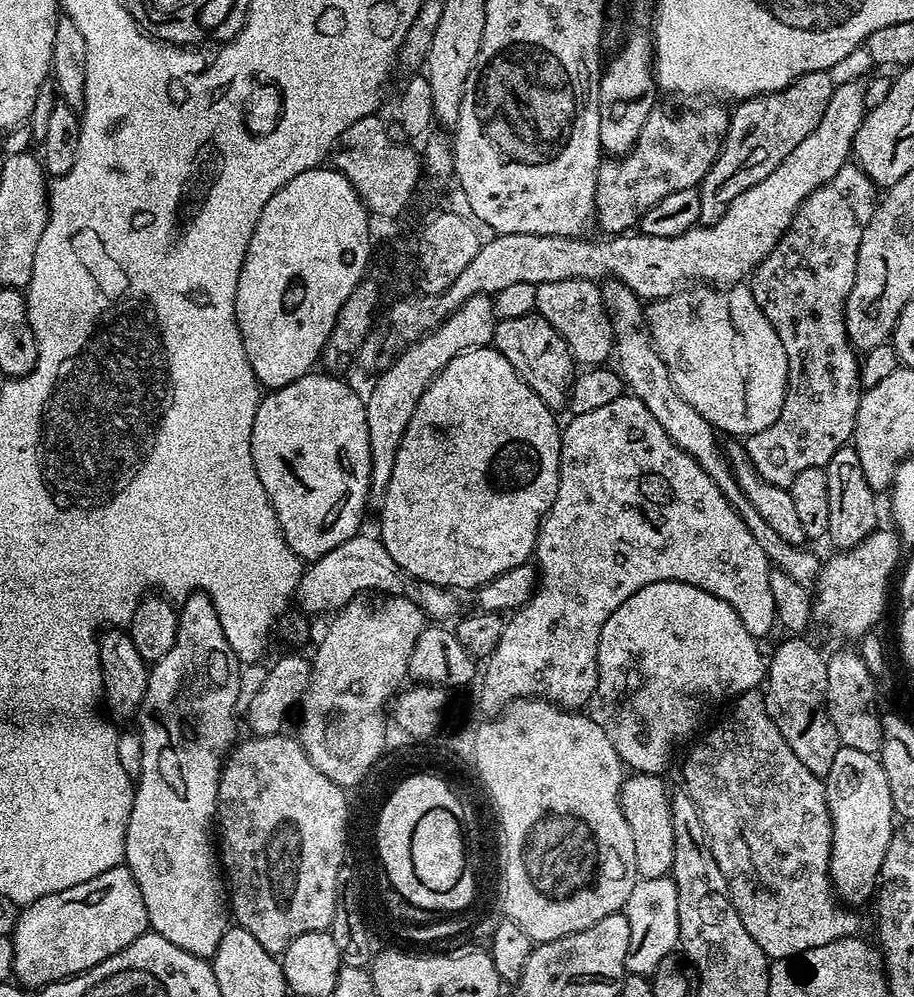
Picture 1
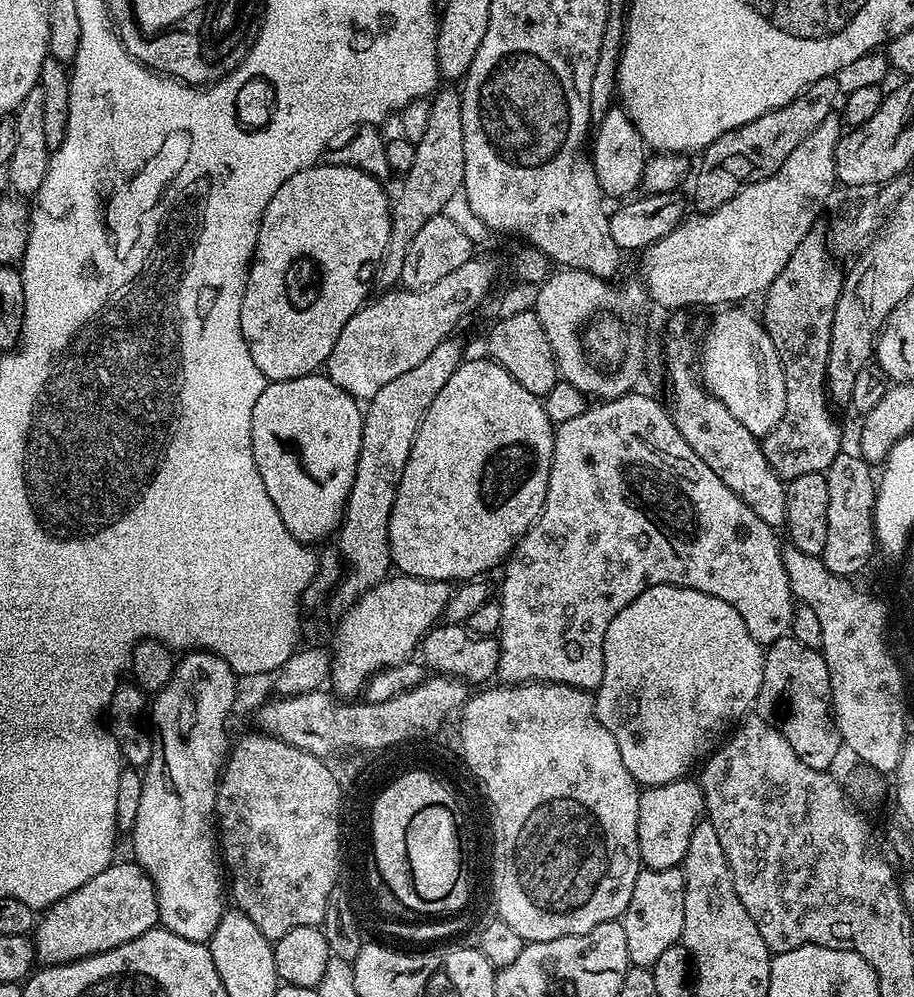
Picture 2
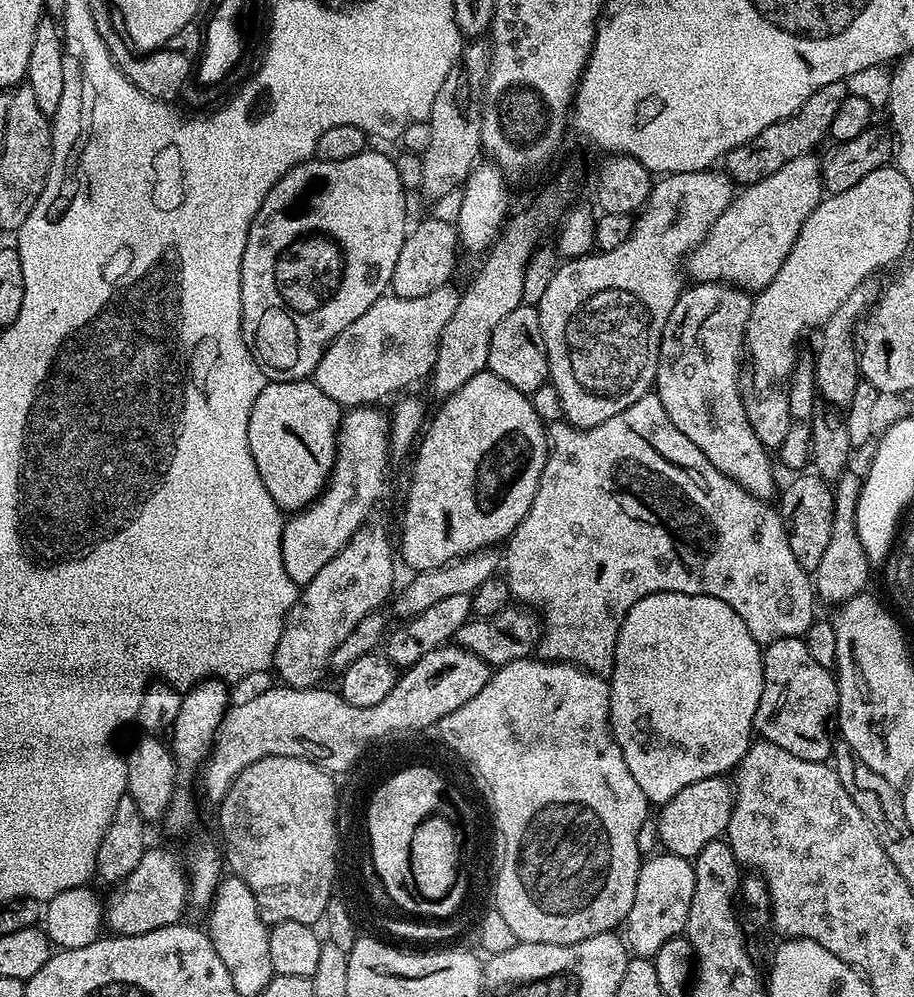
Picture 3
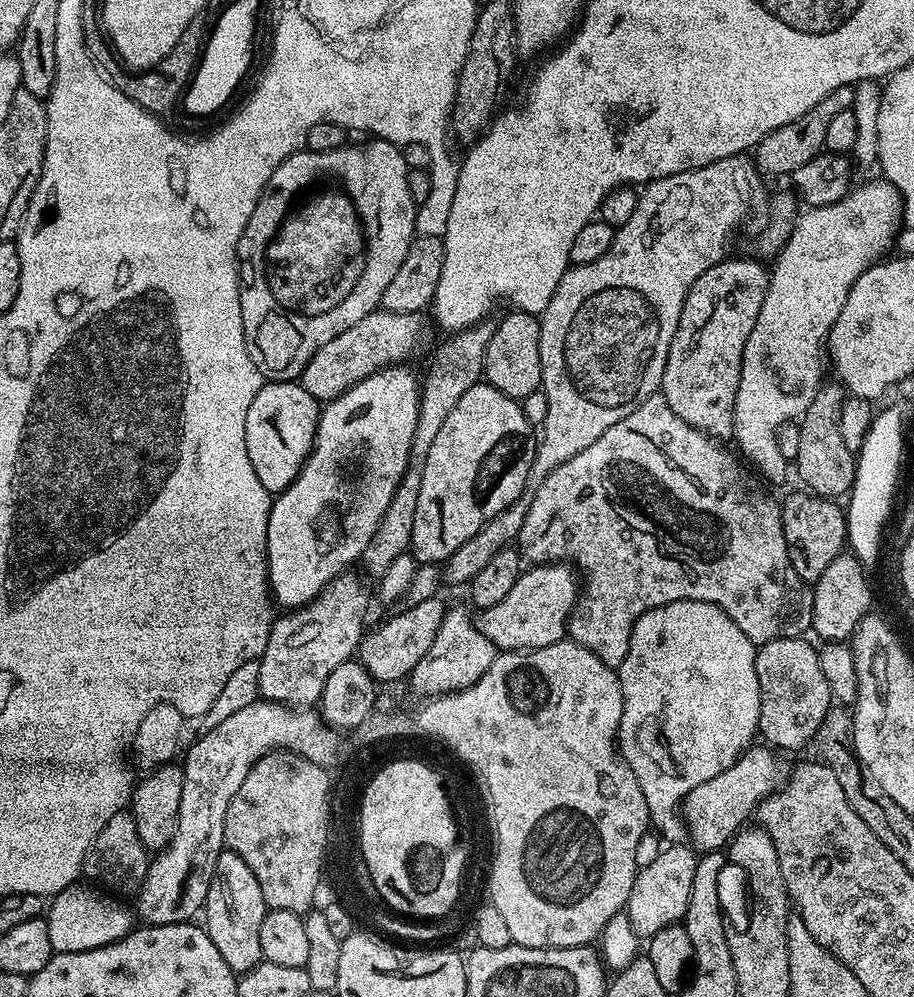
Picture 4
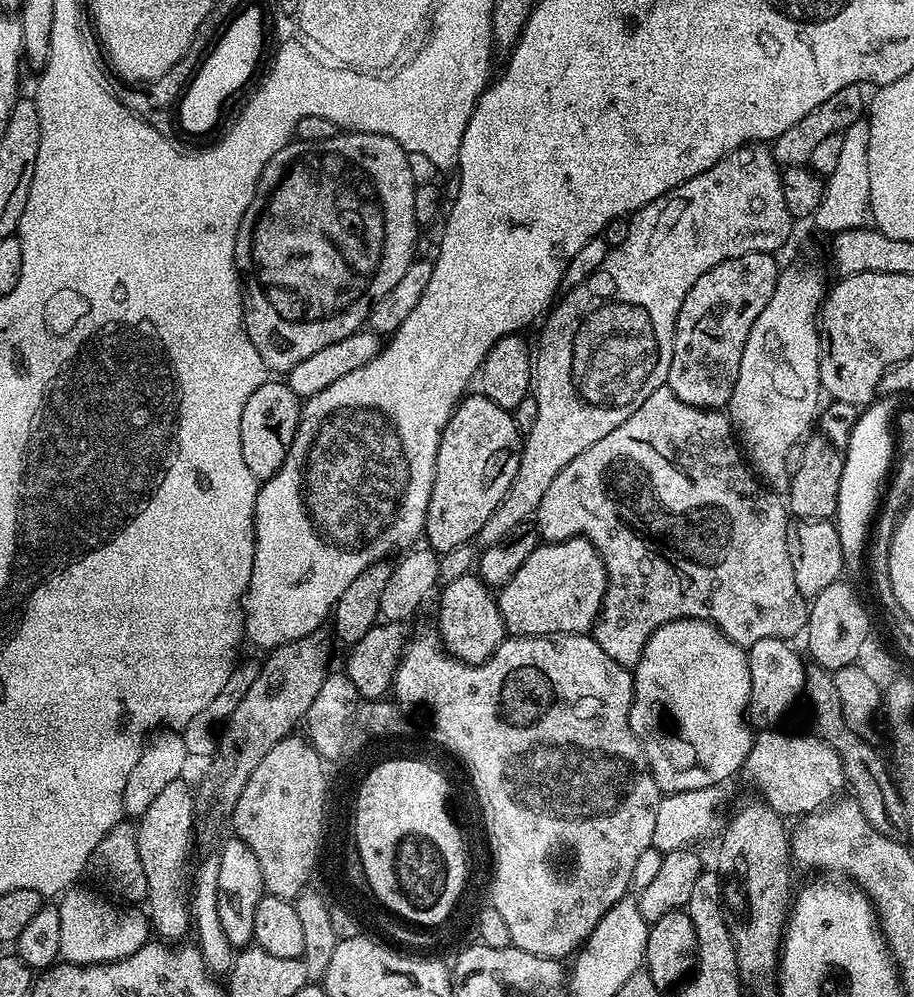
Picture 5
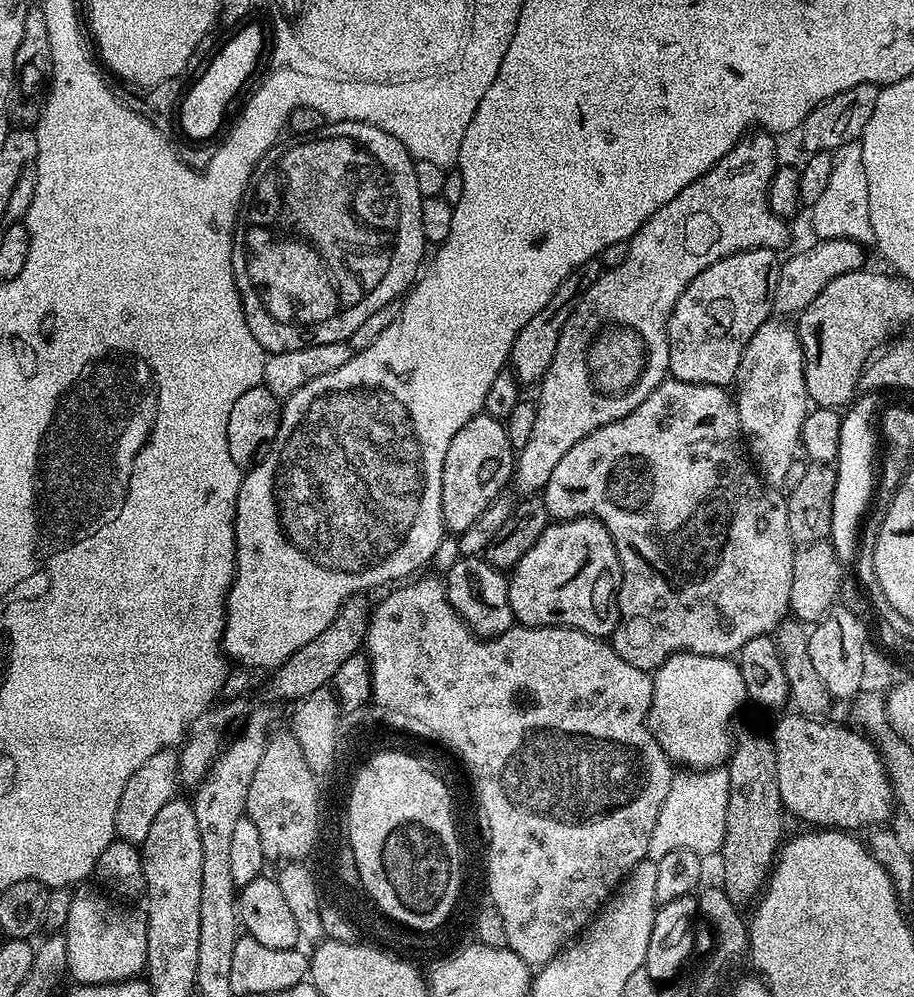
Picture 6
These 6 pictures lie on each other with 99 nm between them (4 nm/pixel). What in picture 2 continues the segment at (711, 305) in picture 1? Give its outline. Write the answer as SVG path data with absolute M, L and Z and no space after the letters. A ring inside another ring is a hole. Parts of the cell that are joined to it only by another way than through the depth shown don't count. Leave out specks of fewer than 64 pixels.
M728 306L717 311L720 313L713 318L698 348L698 376L708 393L718 398L718 402L722 402L722 406L726 406L726 410L730 410L730 414L734 414L734 418L738 418L738 422L750 430L750 434L762 438L771 428L778 426L786 410L786 378L782 374L778 350L763 323L740 308L743 307Z

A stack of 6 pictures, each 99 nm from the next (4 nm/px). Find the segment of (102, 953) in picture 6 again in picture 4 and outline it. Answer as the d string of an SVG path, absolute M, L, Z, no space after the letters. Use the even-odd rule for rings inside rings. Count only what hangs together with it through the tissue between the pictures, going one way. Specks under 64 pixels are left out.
M84 882L74 883L51 897L46 908L46 919L53 953L94 950L118 942L123 936L128 935L134 927L134 916L118 901L120 900L105 894L99 887L89 886Z

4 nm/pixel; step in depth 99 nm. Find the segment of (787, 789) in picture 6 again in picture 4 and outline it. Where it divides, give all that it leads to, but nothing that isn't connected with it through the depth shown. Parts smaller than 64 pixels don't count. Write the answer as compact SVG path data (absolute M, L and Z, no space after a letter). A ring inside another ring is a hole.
M749 747L739 760L722 770L722 774L714 774L710 782L694 786L694 790L690 790L690 794L684 800L682 824L688 827L687 839L697 853L721 851L732 837L749 823L750 817L761 802L785 783L786 768L784 772L779 758L776 757L779 755L771 747L756 747Z

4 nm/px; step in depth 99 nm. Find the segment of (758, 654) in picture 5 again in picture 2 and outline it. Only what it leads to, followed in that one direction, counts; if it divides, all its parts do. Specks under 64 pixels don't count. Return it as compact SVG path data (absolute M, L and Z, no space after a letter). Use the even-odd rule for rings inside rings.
M786 635L778 642L767 645L764 653L764 669L762 670L762 686L754 705L755 711L774 725L790 742L794 754L806 762L806 766L814 766L814 770L828 770L833 766L836 755L842 752L840 732L836 721L832 719L832 687L830 686L830 670L826 666L823 655L810 646L802 646L793 636Z

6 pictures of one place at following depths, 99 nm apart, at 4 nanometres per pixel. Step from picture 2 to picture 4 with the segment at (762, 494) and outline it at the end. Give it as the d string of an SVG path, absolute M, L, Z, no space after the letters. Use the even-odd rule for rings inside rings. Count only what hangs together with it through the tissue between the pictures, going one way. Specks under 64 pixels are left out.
M726 258L721 264L714 265L698 278L698 282L694 282L682 306L678 330L670 342L666 370L658 389L659 395L663 396L670 410L674 410L678 418L682 418L682 422L699 428L701 432L720 442L733 435L732 419L735 395L738 394L739 379L742 378L743 350L762 309L770 273L767 267L764 269L756 260L732 259Z

